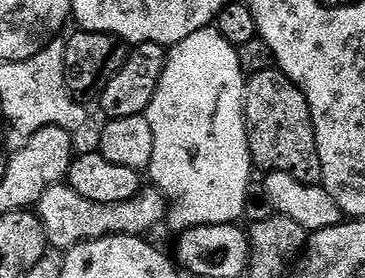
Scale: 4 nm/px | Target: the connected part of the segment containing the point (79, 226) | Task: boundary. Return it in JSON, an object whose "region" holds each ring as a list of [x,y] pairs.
{"region":[[[55,183],[50,189],[46,189],[46,193],[42,193],[34,211],[40,217],[40,224],[49,244],[53,248],[67,249],[107,235],[147,236],[147,231],[152,231],[159,223],[165,222],[166,199],[155,189],[144,189],[130,201],[102,205],[98,201],[86,201],[86,197],[78,197],[78,193],[74,193],[74,189],[64,183]]]}

